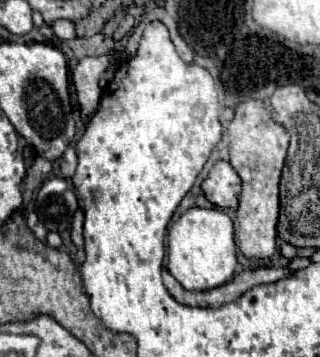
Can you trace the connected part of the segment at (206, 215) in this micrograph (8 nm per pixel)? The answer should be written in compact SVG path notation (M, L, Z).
M188 209L168 229L168 271L188 291L210 291L228 283L236 269L232 219L220 209Z

